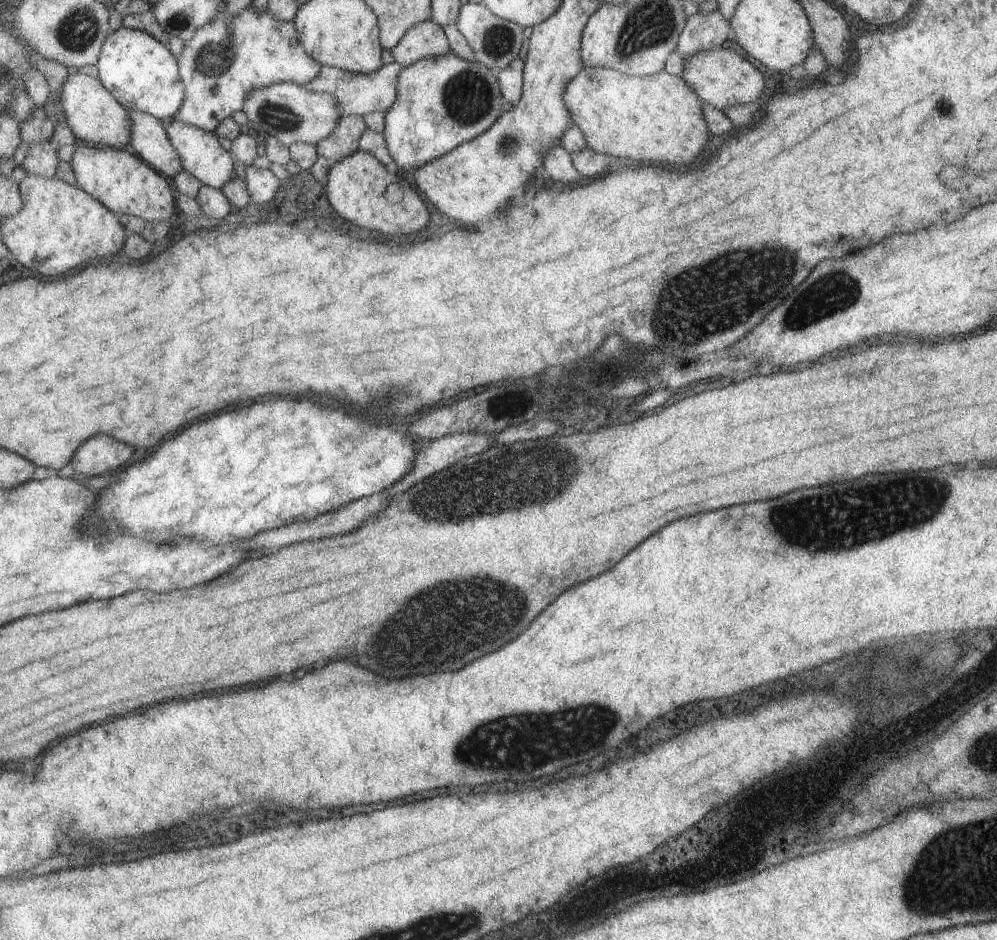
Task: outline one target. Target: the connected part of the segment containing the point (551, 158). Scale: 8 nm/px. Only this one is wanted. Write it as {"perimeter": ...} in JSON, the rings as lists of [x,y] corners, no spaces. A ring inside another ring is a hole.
{"perimeter":[[[560,145],[542,152],[542,167],[553,180],[560,180],[564,184],[574,184],[582,180],[582,174],[576,170],[570,153]]]}

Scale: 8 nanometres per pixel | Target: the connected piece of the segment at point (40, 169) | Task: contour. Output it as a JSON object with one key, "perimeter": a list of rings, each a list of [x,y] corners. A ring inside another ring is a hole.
{"perimeter":[[[52,140],[32,144],[21,166],[28,175],[38,174],[38,176],[46,176],[46,178],[55,178],[58,164],[60,164],[58,148],[59,146]]]}

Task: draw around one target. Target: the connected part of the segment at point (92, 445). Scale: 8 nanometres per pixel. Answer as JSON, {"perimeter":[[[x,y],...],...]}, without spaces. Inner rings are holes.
{"perimeter":[[[94,436],[86,440],[71,460],[75,473],[86,478],[116,473],[132,458],[134,448],[110,436]]]}

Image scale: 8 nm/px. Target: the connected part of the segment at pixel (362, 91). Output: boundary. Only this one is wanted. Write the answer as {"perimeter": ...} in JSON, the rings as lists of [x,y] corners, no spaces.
{"perimeter":[[[394,61],[382,66],[377,72],[357,74],[342,70],[342,68],[322,65],[320,72],[316,74],[316,78],[312,78],[311,82],[304,84],[304,88],[318,94],[330,94],[336,100],[336,106],[340,108],[340,114],[343,115],[364,117],[372,112],[385,113],[396,100],[398,75],[403,68],[403,66]]]}

